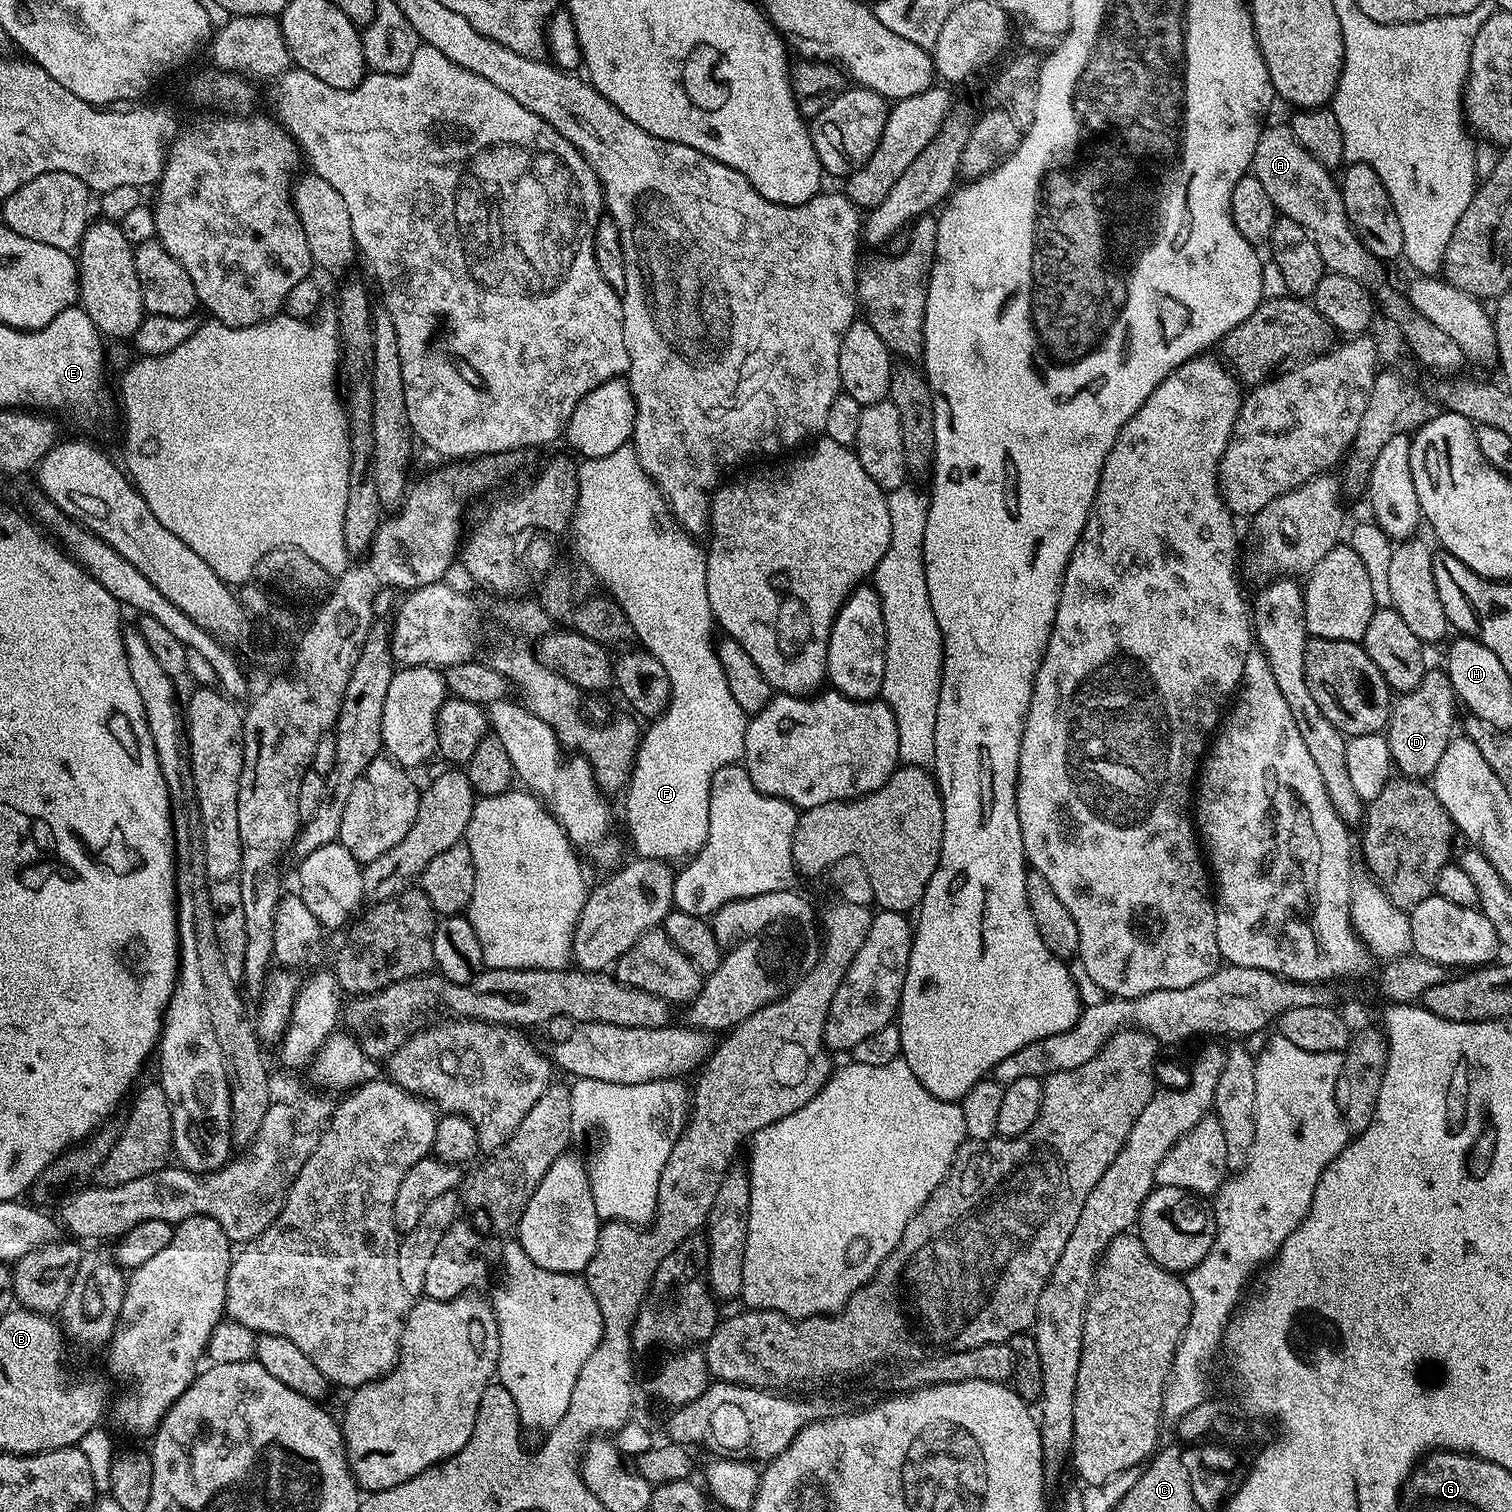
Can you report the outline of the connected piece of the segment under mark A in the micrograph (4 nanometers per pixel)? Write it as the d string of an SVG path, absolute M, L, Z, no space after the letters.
M1265 127L1254 150L1251 171L1258 182L1262 182L1266 194L1270 194L1274 206L1283 215L1298 222L1310 234L1310 238L1314 238L1314 246L1318 246L1318 254L1322 254L1327 271L1354 278L1365 286L1371 285L1371 280L1382 268L1381 261L1371 256L1366 246L1362 246L1358 234L1350 226L1333 173L1296 141L1291 127Z

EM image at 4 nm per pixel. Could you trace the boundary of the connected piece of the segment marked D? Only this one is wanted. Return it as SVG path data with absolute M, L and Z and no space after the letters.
M1440 670L1440 672L1425 671L1420 685L1413 692L1403 693L1393 703L1392 715L1388 717L1386 735L1395 771L1401 777L1428 778L1432 776L1435 767L1438 766L1439 758L1445 753L1447 744L1454 737L1452 727L1456 724L1456 708L1458 709L1456 691L1453 690L1447 671L1444 670Z

